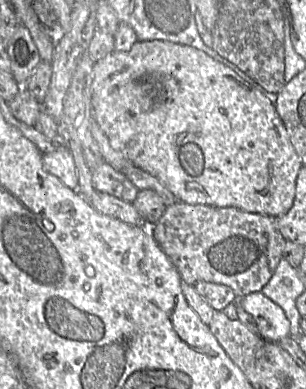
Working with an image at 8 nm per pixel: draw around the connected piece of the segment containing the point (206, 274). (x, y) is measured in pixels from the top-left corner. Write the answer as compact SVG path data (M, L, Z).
M181 201L167 206L150 231L178 270L182 281L190 285L198 281L223 284L229 286L237 297L262 290L283 258L286 244L275 217L236 207Z

